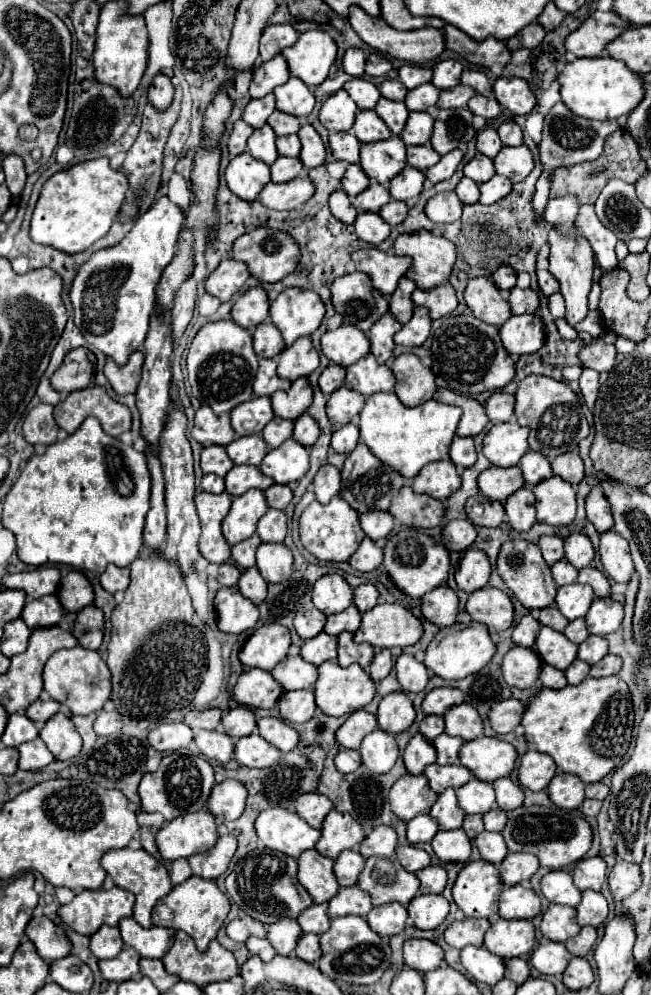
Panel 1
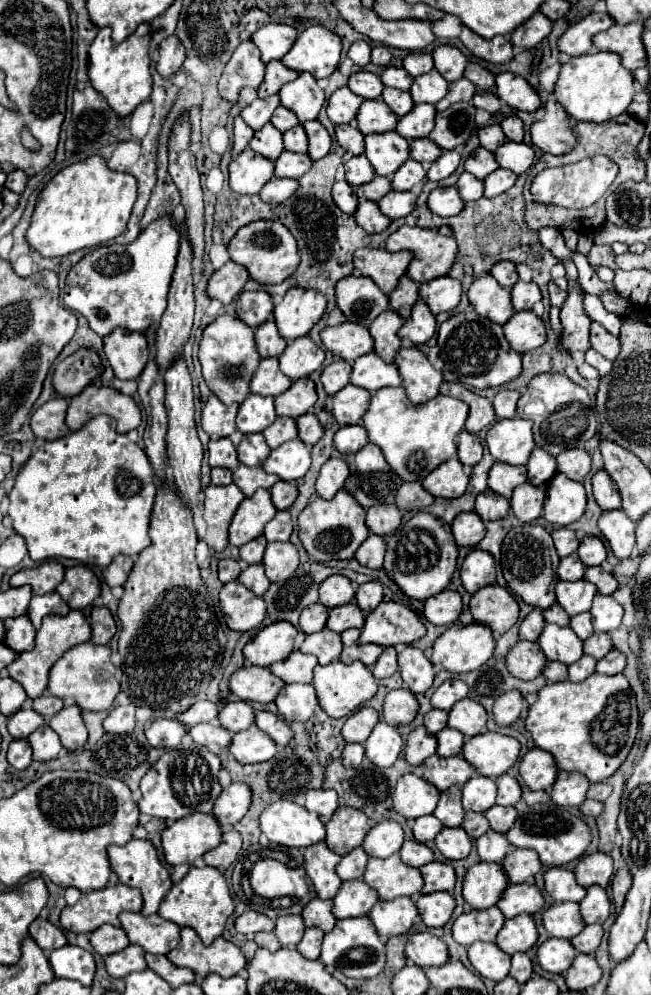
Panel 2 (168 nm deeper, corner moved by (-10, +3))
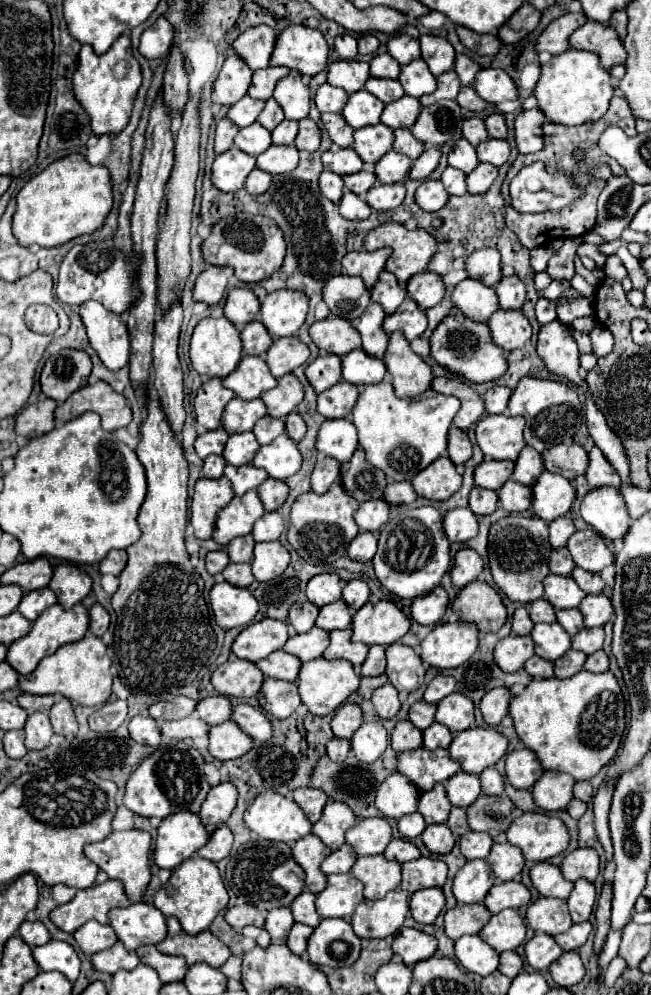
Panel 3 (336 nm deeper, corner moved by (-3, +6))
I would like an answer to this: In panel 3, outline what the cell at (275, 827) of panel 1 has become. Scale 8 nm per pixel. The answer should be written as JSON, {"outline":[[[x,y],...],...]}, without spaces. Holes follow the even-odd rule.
{"outline":[[[262,793],[244,813],[246,825],[266,841],[296,843],[312,833],[312,823],[304,811],[280,793]]]}

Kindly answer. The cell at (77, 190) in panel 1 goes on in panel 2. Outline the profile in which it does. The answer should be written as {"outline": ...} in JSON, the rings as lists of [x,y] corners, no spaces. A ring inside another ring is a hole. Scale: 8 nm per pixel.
{"outline":[[[89,156],[55,174],[35,204],[27,230],[29,246],[45,258],[67,256],[81,248],[105,244],[125,230],[137,198],[137,180],[127,172],[113,172],[101,156]]]}

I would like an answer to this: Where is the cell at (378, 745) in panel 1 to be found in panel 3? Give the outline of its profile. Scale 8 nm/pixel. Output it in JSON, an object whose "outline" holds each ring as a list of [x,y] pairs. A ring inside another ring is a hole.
{"outline":[[[362,723],[360,729],[354,733],[354,737],[350,739],[352,751],[354,755],[364,761],[364,763],[372,763],[376,761],[384,749],[388,747],[388,733],[382,727],[382,723]]]}

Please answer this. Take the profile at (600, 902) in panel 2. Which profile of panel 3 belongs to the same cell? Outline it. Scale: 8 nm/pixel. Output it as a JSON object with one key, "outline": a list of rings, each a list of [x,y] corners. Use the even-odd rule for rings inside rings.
{"outline":[[[576,881],[574,883],[574,891],[568,897],[568,909],[572,915],[574,923],[582,923],[588,921],[592,909],[594,909],[594,901],[596,901],[596,889],[590,881]]]}

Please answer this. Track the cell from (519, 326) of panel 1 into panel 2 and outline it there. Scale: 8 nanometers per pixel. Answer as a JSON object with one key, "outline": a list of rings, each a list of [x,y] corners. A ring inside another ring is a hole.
{"outline":[[[531,310],[515,312],[511,320],[503,326],[505,336],[515,352],[527,352],[533,348],[543,346],[547,334],[545,334],[545,324],[539,316],[535,316]]]}

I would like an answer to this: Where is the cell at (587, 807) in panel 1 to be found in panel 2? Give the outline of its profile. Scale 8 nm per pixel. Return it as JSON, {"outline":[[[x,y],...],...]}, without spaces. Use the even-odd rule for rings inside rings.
{"outline":[[[585,800],[579,810],[581,810],[583,816],[595,816],[597,818],[601,814],[601,810],[603,810],[603,804],[597,802],[597,800]]]}

